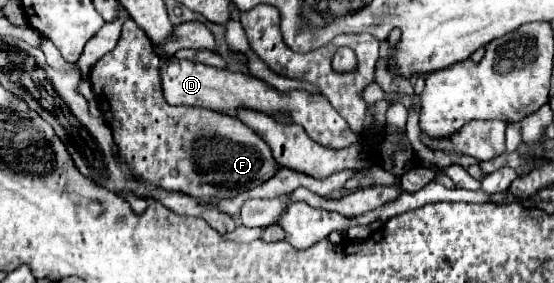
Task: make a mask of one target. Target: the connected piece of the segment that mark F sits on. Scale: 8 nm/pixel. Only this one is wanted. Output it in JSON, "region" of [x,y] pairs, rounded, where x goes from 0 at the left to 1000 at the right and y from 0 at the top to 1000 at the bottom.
{"region":[[[238,64],[227,71],[209,170],[188,191],[166,233],[162,290],[166,290],[177,382],[206,466],[206,502],[217,523],[217,551],[231,572],[245,629],[253,629],[256,643],[274,643],[300,671],[332,678],[339,693],[379,714],[379,707],[422,700],[433,678],[469,657],[473,643],[487,636],[505,594],[491,551],[487,516],[430,417],[394,403],[372,382],[307,375],[296,353],[292,311],[289,311],[289,205],[274,184],[271,141],[253,106],[253,92],[238,78]]]}

